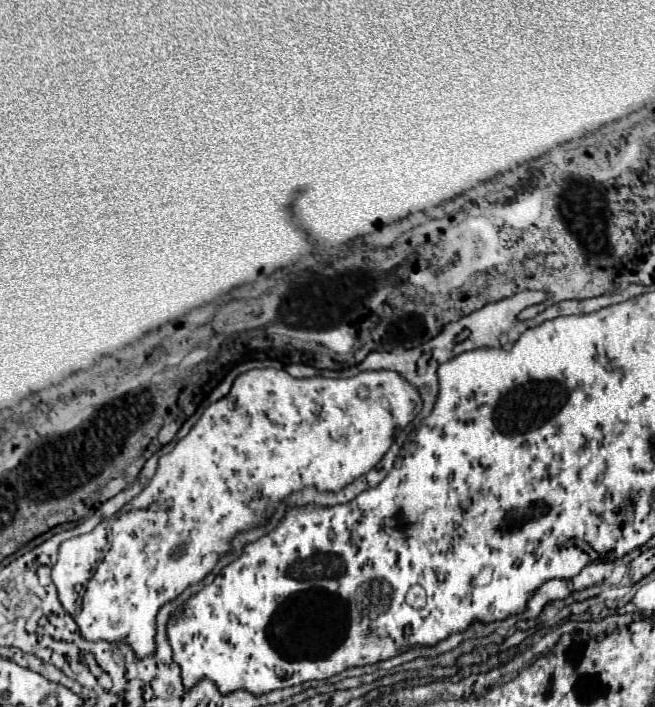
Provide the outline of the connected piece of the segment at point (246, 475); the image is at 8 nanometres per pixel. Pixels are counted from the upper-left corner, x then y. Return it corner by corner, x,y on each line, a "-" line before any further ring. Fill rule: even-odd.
251,369
243,375
239,375
235,379
229,395
211,403
205,409
205,413
201,415
201,419
187,433
187,437
183,437
173,447
173,451
159,457
157,473
153,475
149,485
121,509
121,511
129,511
129,513
115,515
109,521
105,519
91,533
85,533
85,535
79,535
79,537
73,537
73,539
67,539
61,543
59,559
53,567
51,577
53,577
53,583
59,591
59,599
61,599
63,607
73,615
75,623
81,629
81,635
87,641
99,641
99,639
119,641
119,639
125,639
139,657
149,655
151,651
155,651
155,615
157,615
159,607
163,603
175,599
189,585
199,583
215,567
217,557
221,557
223,553
229,551
229,543
231,543
235,533
251,529
255,525
263,525
273,515
275,505
283,497
287,497
291,491
299,491
305,485
317,485
319,491
339,491
347,483
355,481
357,477
361,477
363,473
373,469
381,461
381,457
387,453
387,449
391,447
395,435
401,429
405,429
405,425
409,421
415,419
415,415
421,411
421,407
423,407
423,401
419,399
419,393
415,391
415,387
411,387
395,371
363,371
363,373
349,377
349,379
329,379
329,377
295,379
295,377
287,375
287,371
283,371
283,369

